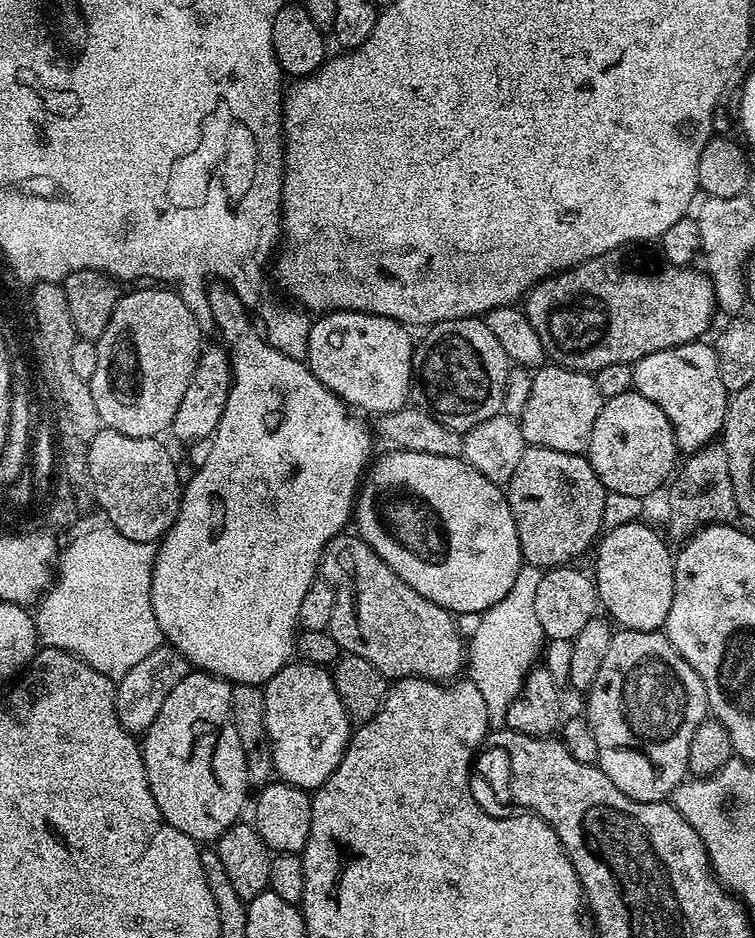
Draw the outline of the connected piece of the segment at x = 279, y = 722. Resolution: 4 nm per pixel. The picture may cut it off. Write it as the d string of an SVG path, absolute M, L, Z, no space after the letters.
M289 662L263 685L266 730L272 743L275 775L296 788L321 788L342 762L350 739L350 721L328 668Z

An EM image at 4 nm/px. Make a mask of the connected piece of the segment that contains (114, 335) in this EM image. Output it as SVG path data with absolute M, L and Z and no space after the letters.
M136 286L133 288L136 288L133 292L125 291L121 295L120 301L114 306L114 314L110 314L110 322L106 326L106 330L100 335L99 340L95 341L98 350L98 366L94 370L94 378L90 383L94 394L94 406L98 406L98 414L103 427L113 428L118 430L118 434L126 434L134 438L146 438L147 436L156 438L161 435L159 432L167 433L171 429L174 414L178 414L178 406L182 406L182 394L186 394L186 386L190 386L190 378L194 374L197 362L200 360L202 329L199 322L194 318L190 306L186 306L186 302L182 302L180 293L171 287Z

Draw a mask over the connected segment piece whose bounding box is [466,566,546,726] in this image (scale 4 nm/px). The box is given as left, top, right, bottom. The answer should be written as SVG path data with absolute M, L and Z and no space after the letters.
M521 567L510 594L483 612L478 630L474 630L466 644L466 672L486 701L486 714L492 726L505 723L507 708L519 695L528 673L537 667L540 647L546 644L543 628L534 610L535 587L541 573L538 568Z

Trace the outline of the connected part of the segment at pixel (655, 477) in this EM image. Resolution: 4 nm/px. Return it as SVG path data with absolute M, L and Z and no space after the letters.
M635 390L605 400L598 422L594 422L586 455L604 487L620 496L648 496L660 487L661 491L678 464L670 418L650 398L642 398Z

